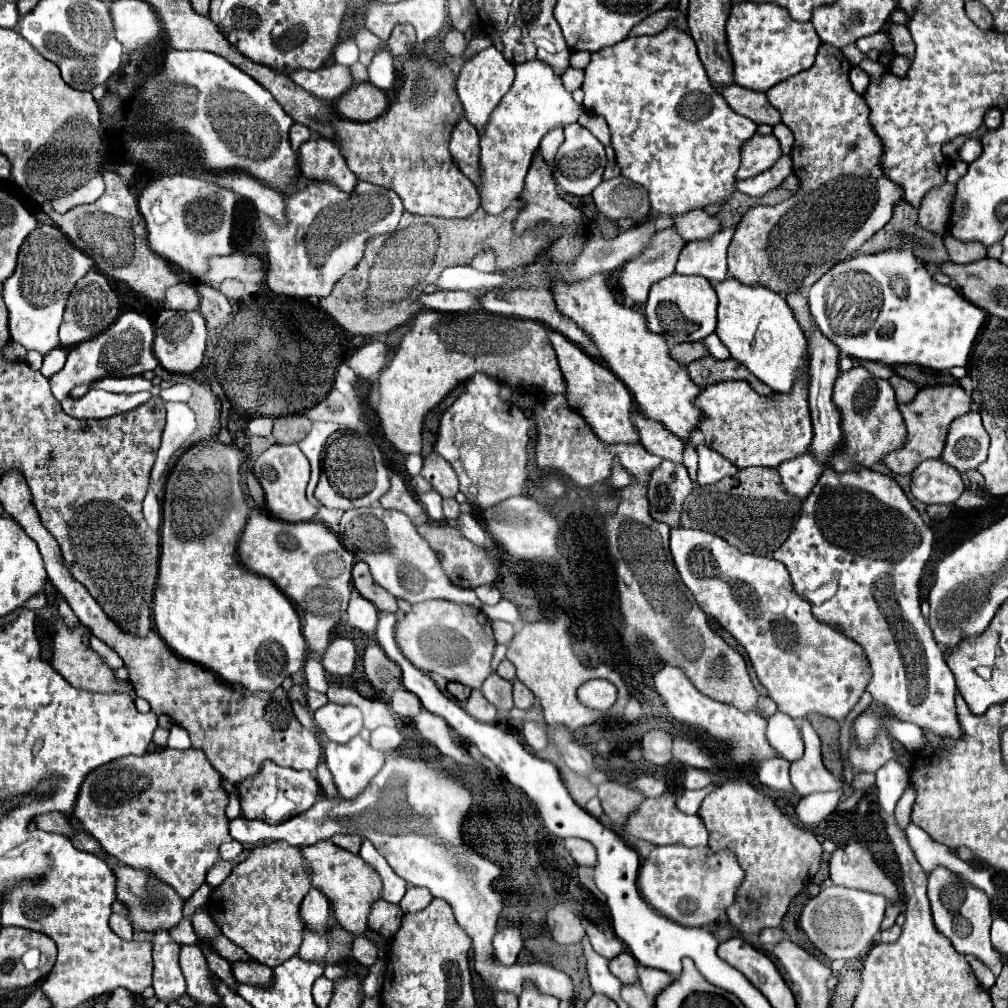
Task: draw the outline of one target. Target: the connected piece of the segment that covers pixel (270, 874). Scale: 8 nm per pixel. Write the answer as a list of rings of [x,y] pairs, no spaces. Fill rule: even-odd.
[[[283,840],[261,844],[261,846],[251,850],[247,860],[243,860],[225,878],[223,884],[213,888],[211,898],[209,898],[211,918],[221,928],[221,932],[231,942],[241,946],[253,960],[257,960],[261,964],[269,964],[269,966],[283,964],[285,960],[289,960],[291,956],[295,956],[299,952],[299,944],[303,938],[305,922],[299,916],[299,906],[311,888],[311,874],[309,872],[311,872],[311,868],[309,868],[307,860],[303,860],[301,848],[295,848]]]

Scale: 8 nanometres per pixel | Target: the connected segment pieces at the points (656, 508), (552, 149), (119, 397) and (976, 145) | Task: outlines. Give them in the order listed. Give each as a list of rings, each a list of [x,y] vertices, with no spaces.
[[[661,460],[661,464],[651,472],[651,478],[647,484],[651,516],[657,522],[679,526],[679,512],[691,488],[693,484],[683,464]]]
[[[553,128],[549,134],[545,134],[545,138],[541,140],[541,146],[539,146],[539,152],[541,156],[545,158],[547,164],[553,164],[553,158],[557,154],[557,148],[561,146],[563,142],[563,128]]]
[[[89,390],[81,398],[73,398],[73,396],[63,398],[61,406],[73,418],[107,418],[113,414],[133,410],[139,404],[147,402],[149,398],[151,398],[151,392],[109,394],[105,390]]]
[[[969,138],[969,140],[965,140],[965,144],[959,148],[959,156],[961,156],[961,160],[965,160],[967,164],[971,164],[973,160],[977,160],[979,156],[981,156],[981,142],[977,140],[977,138]]]

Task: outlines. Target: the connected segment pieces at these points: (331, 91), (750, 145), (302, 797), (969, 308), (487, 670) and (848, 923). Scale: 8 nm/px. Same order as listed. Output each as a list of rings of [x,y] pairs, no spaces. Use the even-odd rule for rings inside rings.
[[[333,64],[333,66],[323,66],[319,70],[295,70],[289,72],[289,78],[299,84],[301,88],[305,88],[307,92],[311,92],[313,96],[321,98],[321,100],[337,100],[341,98],[341,94],[345,94],[347,90],[353,88],[353,76],[349,72],[347,66],[341,64]]]
[[[755,134],[741,148],[741,166],[735,176],[737,176],[737,180],[753,178],[753,176],[769,170],[779,158],[781,158],[779,140],[773,134],[771,136]]]
[[[265,762],[259,776],[247,778],[243,784],[237,786],[241,794],[241,814],[245,818],[265,820],[267,824],[285,822],[307,808],[311,808],[319,796],[319,784],[307,770],[291,770],[281,768],[275,762]]]
[[[893,244],[879,254],[859,254],[835,264],[823,278],[809,288],[809,312],[841,354],[855,360],[881,364],[917,364],[931,370],[947,370],[953,366],[967,366],[971,346],[987,320],[987,312],[971,304],[953,286],[943,286],[933,280],[925,262],[913,254],[911,246]]]
[[[425,600],[411,606],[411,612],[397,622],[395,636],[401,652],[421,672],[437,672],[449,682],[461,682],[469,688],[481,688],[485,678],[493,672],[491,658],[495,638],[491,622],[479,608],[449,600]]]
[[[827,886],[807,902],[801,912],[801,926],[809,940],[831,960],[861,960],[871,948],[875,934],[881,930],[887,900],[883,896],[851,890],[843,886]]]

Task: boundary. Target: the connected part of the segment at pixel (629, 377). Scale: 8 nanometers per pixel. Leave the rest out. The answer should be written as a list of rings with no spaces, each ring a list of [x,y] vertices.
[[[595,274],[583,282],[555,280],[553,292],[557,308],[575,320],[575,324],[593,338],[599,356],[631,390],[639,410],[651,420],[661,422],[681,440],[689,440],[689,434],[697,430],[701,420],[701,412],[695,410],[693,404],[699,386],[695,386],[689,374],[669,356],[669,348],[663,336],[647,330],[643,314],[637,310],[625,310],[625,306],[615,302],[603,274]]]

